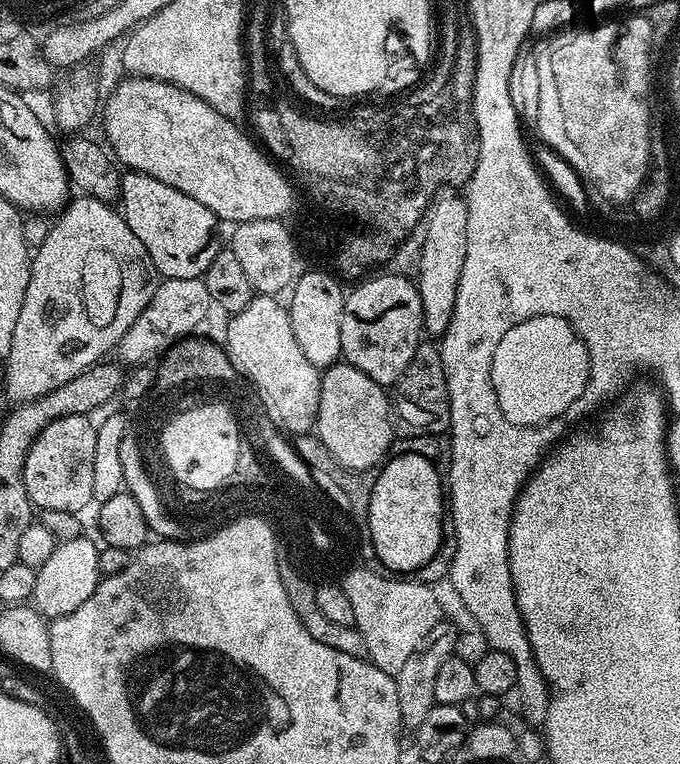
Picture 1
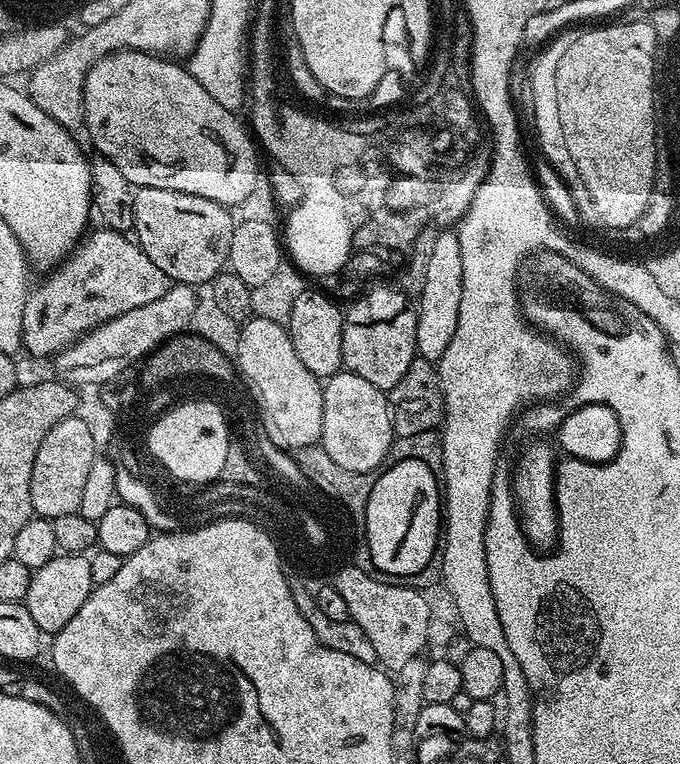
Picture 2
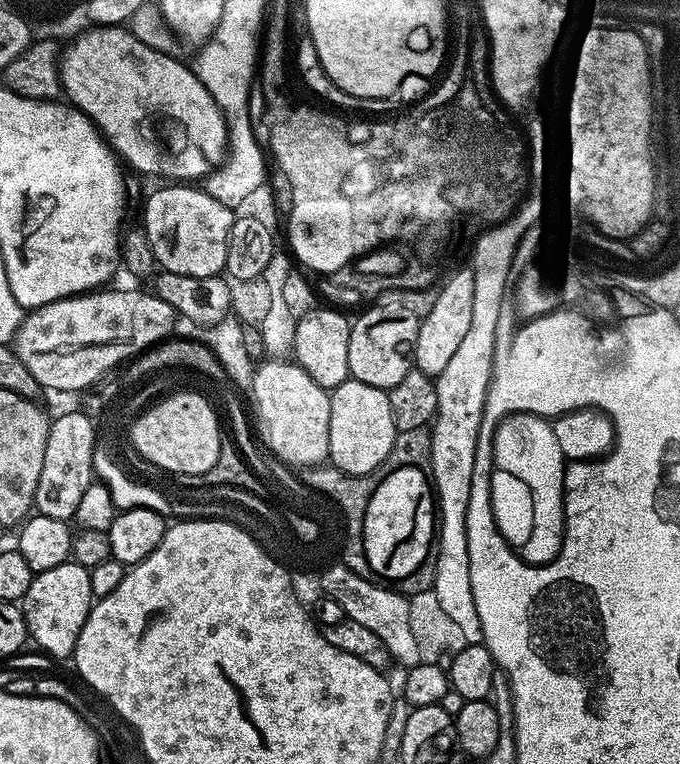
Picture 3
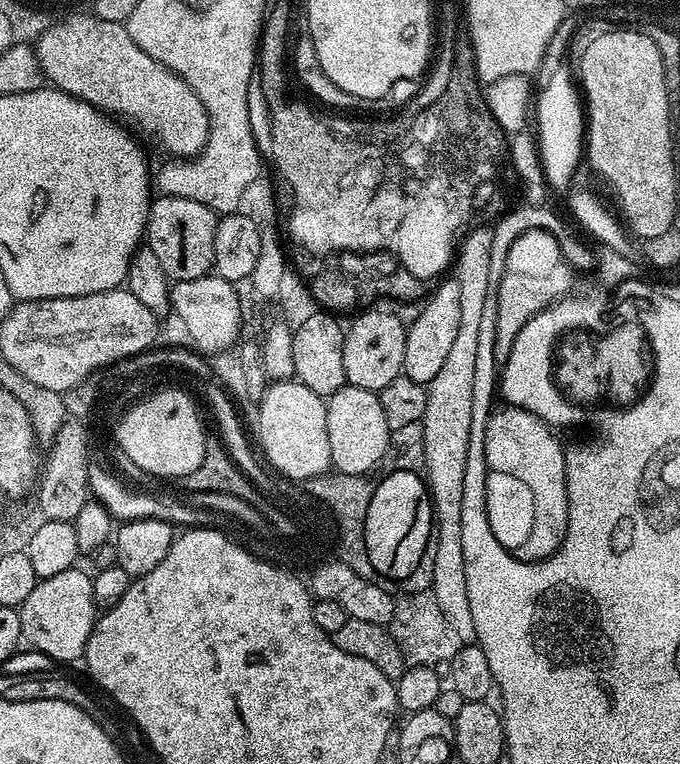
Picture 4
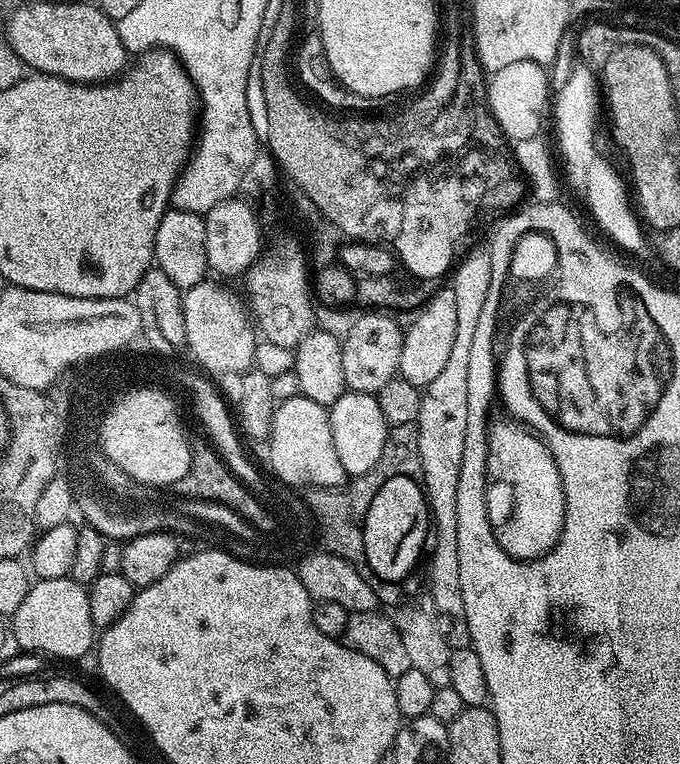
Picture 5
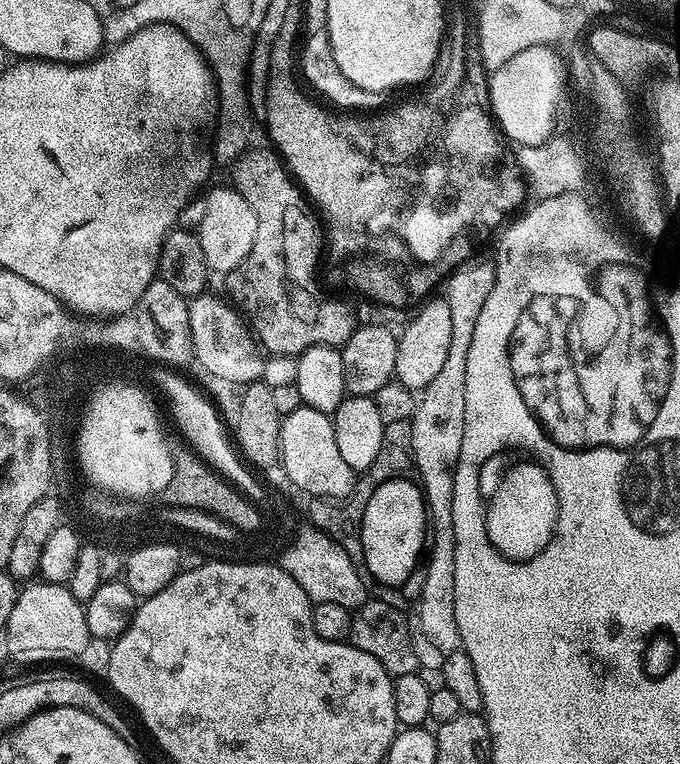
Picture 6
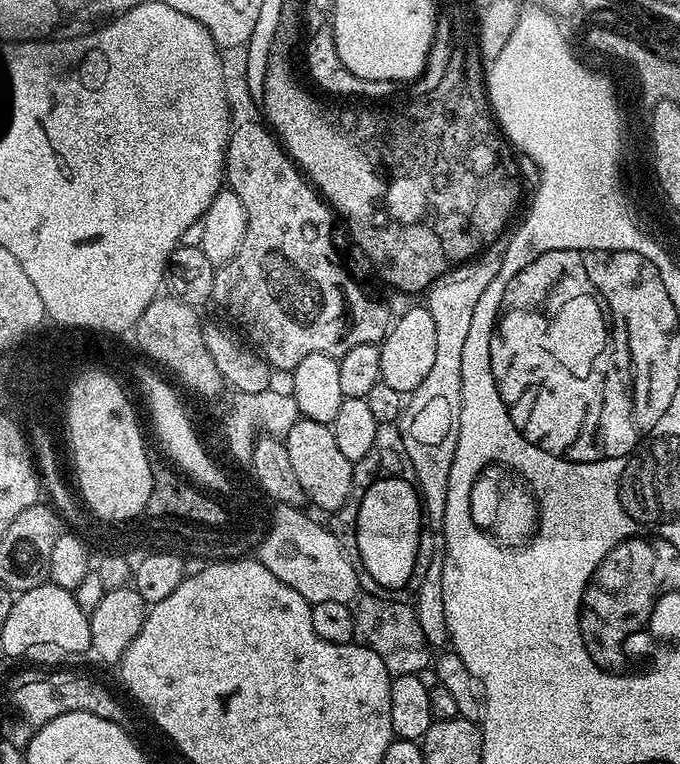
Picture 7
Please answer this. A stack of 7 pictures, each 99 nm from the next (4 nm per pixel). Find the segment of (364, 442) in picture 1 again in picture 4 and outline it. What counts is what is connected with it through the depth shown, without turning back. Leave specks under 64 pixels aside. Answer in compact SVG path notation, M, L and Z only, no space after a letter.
M345 383L333 396L327 397L326 403L326 430L330 434L332 468L355 476L371 473L388 455L390 429L386 426L386 414L382 414L379 395Z

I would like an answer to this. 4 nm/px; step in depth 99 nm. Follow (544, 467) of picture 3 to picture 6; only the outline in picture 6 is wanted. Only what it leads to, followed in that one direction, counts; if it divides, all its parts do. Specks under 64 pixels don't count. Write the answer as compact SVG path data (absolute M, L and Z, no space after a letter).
M524 462L510 469L485 509L487 536L500 556L523 562L531 560L547 546L555 532L557 494L552 480L538 464Z

